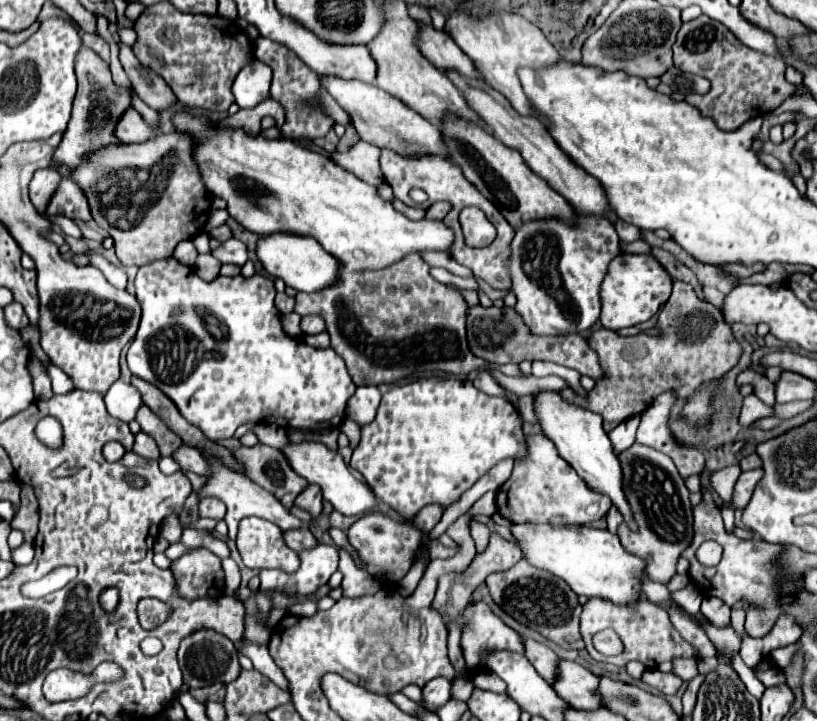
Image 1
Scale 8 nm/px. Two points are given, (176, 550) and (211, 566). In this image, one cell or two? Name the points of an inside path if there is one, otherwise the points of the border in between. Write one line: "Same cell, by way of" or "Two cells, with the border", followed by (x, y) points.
Two cells, with the border (173, 561), (178, 560), (181, 556), (197, 548), (208, 548), (222, 559)

